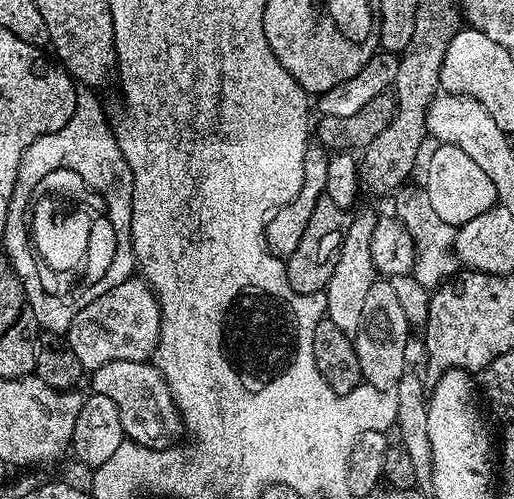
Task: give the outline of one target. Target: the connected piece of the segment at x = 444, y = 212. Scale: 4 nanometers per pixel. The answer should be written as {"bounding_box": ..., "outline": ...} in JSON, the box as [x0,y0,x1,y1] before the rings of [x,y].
{"bounding_box":[425,144,496,226],"outline":[[[439,144],[436,149],[427,160],[425,187],[430,205],[442,221],[458,226],[496,207],[495,187],[493,182],[489,182],[489,174],[485,174],[485,170],[465,154],[465,150],[457,150],[457,146],[452,144]]]}

